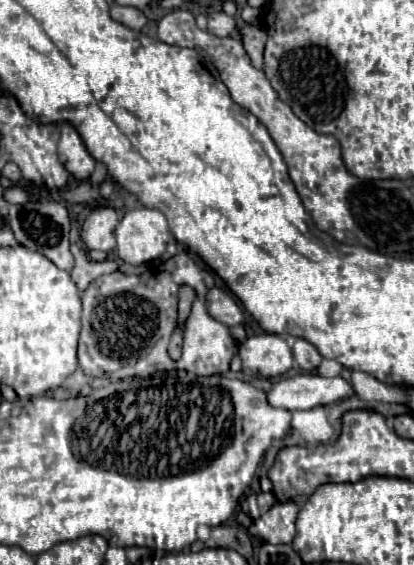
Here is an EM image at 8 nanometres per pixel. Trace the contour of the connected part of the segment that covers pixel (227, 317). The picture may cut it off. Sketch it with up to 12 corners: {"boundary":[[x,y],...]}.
{"boundary":[[219,288],[207,294],[207,312],[229,328],[243,324],[243,312]]}

